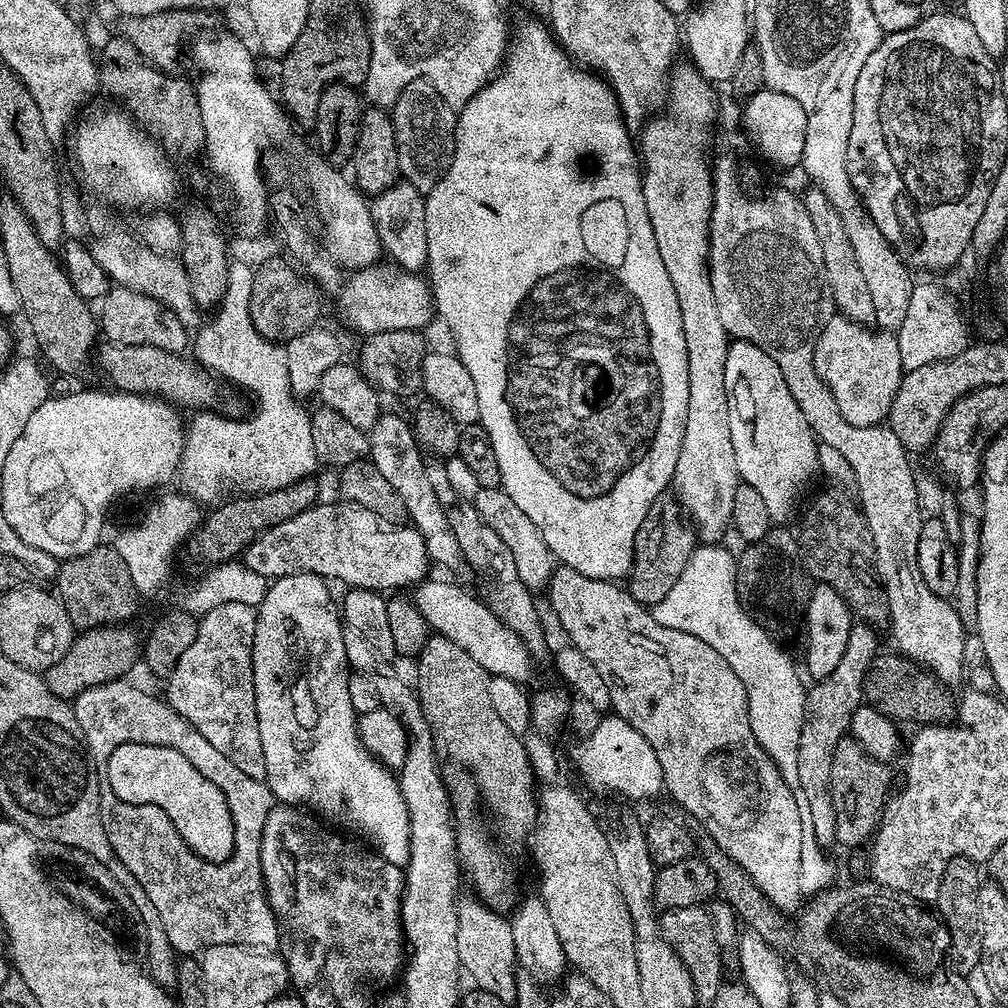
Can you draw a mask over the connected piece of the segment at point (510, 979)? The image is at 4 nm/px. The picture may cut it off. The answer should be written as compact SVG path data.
M479 898L461 899L458 910L458 958L461 969L472 975L472 984L497 996L504 1005L516 1003L518 961L514 950L512 925L501 913L487 908Z

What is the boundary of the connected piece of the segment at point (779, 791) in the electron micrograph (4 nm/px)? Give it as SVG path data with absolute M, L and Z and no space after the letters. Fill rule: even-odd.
M560 564L553 567L552 576L548 579L546 595L548 595L548 604L552 607L552 612L556 615L561 630L568 635L567 643L573 648L582 650L582 654L586 654L587 660L598 670L602 682L606 682L606 690L610 690L611 711L617 712L628 723L625 725L631 731L642 734L642 738L646 738L646 742L650 742L650 750L654 750L654 754L658 754L658 766L662 766L664 775L663 791L669 792L673 802L678 807L684 808L680 810L698 818L698 822L702 822L702 826L718 842L718 846L722 846L722 850L726 850L726 854L730 854L730 858L734 858L734 862L738 862L738 866L742 866L742 870L746 870L746 874L750 874L750 878L756 883L758 890L762 890L762 894L766 894L766 898L770 898L770 902L774 902L774 906L779 912L795 913L802 904L802 897L798 890L798 869L802 858L802 818L798 818L798 802L794 802L794 794L786 786L782 774L776 769L776 764L768 757L766 750L762 750L762 746L756 741L750 730L746 690L742 686L738 674L734 674L734 670L730 670L730 662L726 662L726 658L722 658L722 654L718 654L718 650L714 650L714 646L702 642L702 638L694 638L694 634L686 634L682 630L670 630L670 626L662 626L662 622L655 620L645 605L637 602L628 593L627 587L611 580L586 578L582 574L578 574L578 570Z

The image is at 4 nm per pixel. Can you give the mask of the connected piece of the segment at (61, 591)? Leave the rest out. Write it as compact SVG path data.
M97 546L81 556L71 556L56 571L55 595L64 603L73 629L102 628L106 624L123 625L136 612L138 593L130 578L126 558L114 546Z

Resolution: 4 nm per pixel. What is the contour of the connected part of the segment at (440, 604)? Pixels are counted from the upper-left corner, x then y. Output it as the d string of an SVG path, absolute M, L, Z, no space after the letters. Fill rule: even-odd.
M425 579L414 588L416 605L418 610L422 610L422 618L426 618L429 629L437 636L450 638L450 642L458 642L458 646L462 646L462 650L466 650L466 654L470 654L470 658L474 658L474 662L478 662L489 676L510 678L510 682L527 685L532 676L534 656L524 640L505 626L481 597L479 600L471 596L456 584L432 579Z

